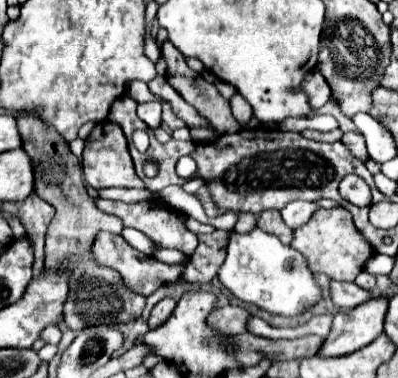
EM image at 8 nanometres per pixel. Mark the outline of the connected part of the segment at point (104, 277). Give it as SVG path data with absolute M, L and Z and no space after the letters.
M18 114L18 132L22 138L22 148L32 160L34 166L34 192L50 202L56 208L56 216L48 226L46 232L46 270L62 272L60 264L68 262L68 298L64 304L64 322L72 330L82 330L86 326L98 326L98 324L124 324L130 320L136 320L144 306L146 298L140 294L134 294L124 282L122 276L116 270L110 270L108 266L102 266L94 262L92 246L94 238L100 230L106 232L122 232L124 224L118 216L104 214L96 208L94 198L88 196L84 180L82 180L82 168L80 160L72 154L68 142L52 128L44 126L36 116Z

